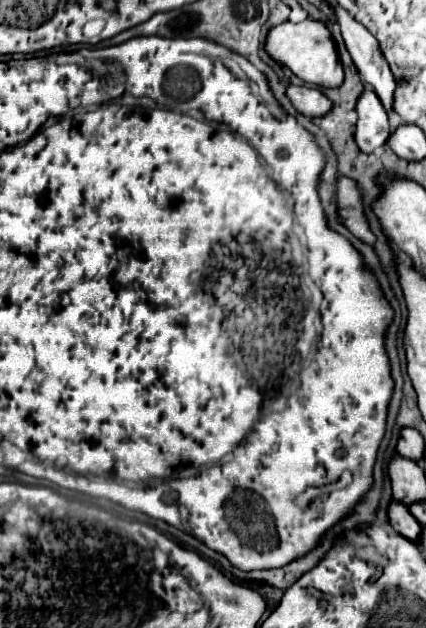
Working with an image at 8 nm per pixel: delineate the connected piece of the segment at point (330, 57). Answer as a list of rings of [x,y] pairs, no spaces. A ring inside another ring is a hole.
[[[305,19],[301,23],[285,21],[269,31],[265,49],[277,63],[291,67],[291,71],[305,83],[319,87],[339,87],[343,83],[345,77],[343,65],[339,61],[335,41],[331,39],[331,31],[323,21],[315,21],[315,19]]]

